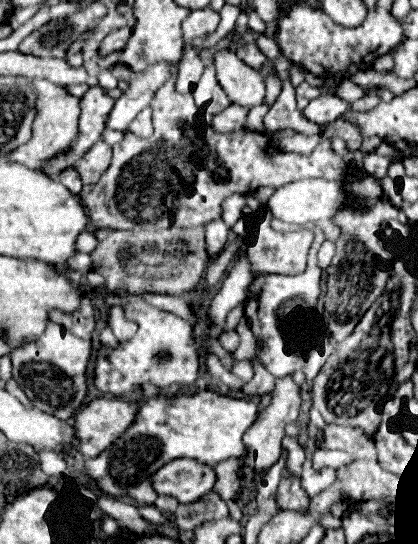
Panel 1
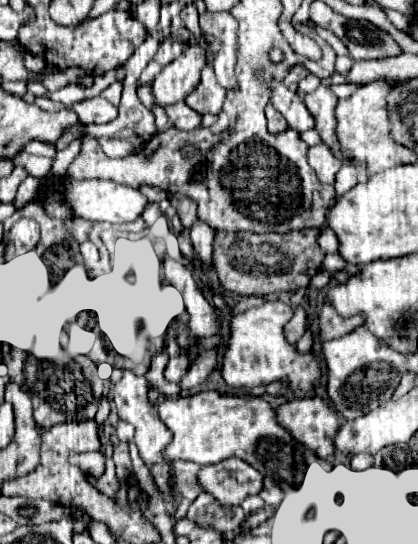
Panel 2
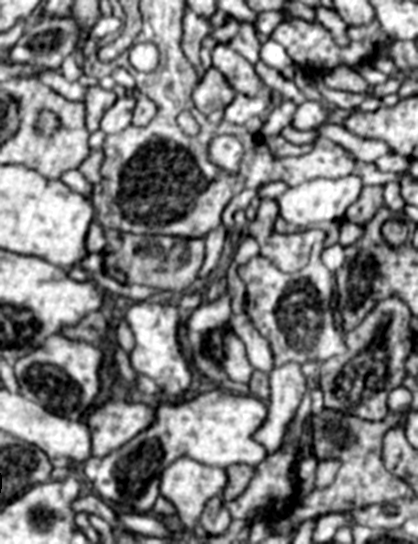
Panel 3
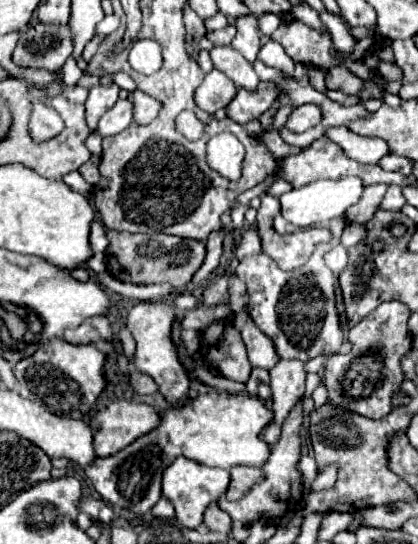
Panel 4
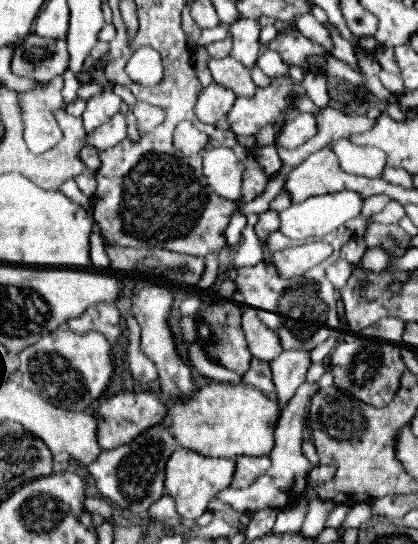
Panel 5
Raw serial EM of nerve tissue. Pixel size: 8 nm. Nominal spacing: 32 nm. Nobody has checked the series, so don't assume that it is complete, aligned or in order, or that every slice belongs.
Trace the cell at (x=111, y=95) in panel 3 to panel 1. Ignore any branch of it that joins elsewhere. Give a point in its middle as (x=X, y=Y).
(x=96, y=104)

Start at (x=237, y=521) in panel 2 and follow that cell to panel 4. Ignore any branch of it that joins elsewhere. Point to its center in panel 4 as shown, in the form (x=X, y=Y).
(x=217, y=520)

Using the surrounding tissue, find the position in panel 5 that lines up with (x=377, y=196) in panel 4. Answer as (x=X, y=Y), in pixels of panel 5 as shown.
(x=375, y=209)

